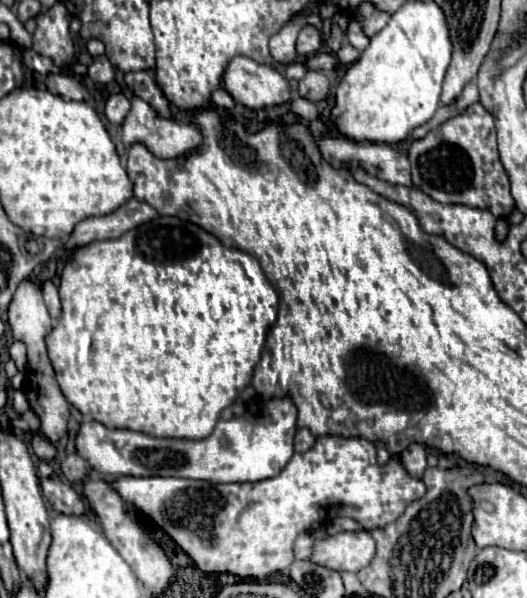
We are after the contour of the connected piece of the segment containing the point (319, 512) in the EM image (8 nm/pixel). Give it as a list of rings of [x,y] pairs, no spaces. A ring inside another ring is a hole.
[[[317,437],[315,445],[305,453],[295,453],[277,477],[255,483],[227,483],[213,485],[207,481],[193,481],[181,477],[119,477],[111,487],[125,503],[135,505],[143,515],[151,517],[193,561],[207,573],[233,573],[239,577],[265,579],[275,571],[283,571],[293,563],[293,543],[299,533],[309,531],[311,523],[329,523],[335,517],[351,517],[365,529],[385,527],[395,521],[405,507],[425,495],[421,479],[413,479],[403,469],[397,457],[387,465],[377,465],[377,451],[371,441],[343,439],[343,437]]]

